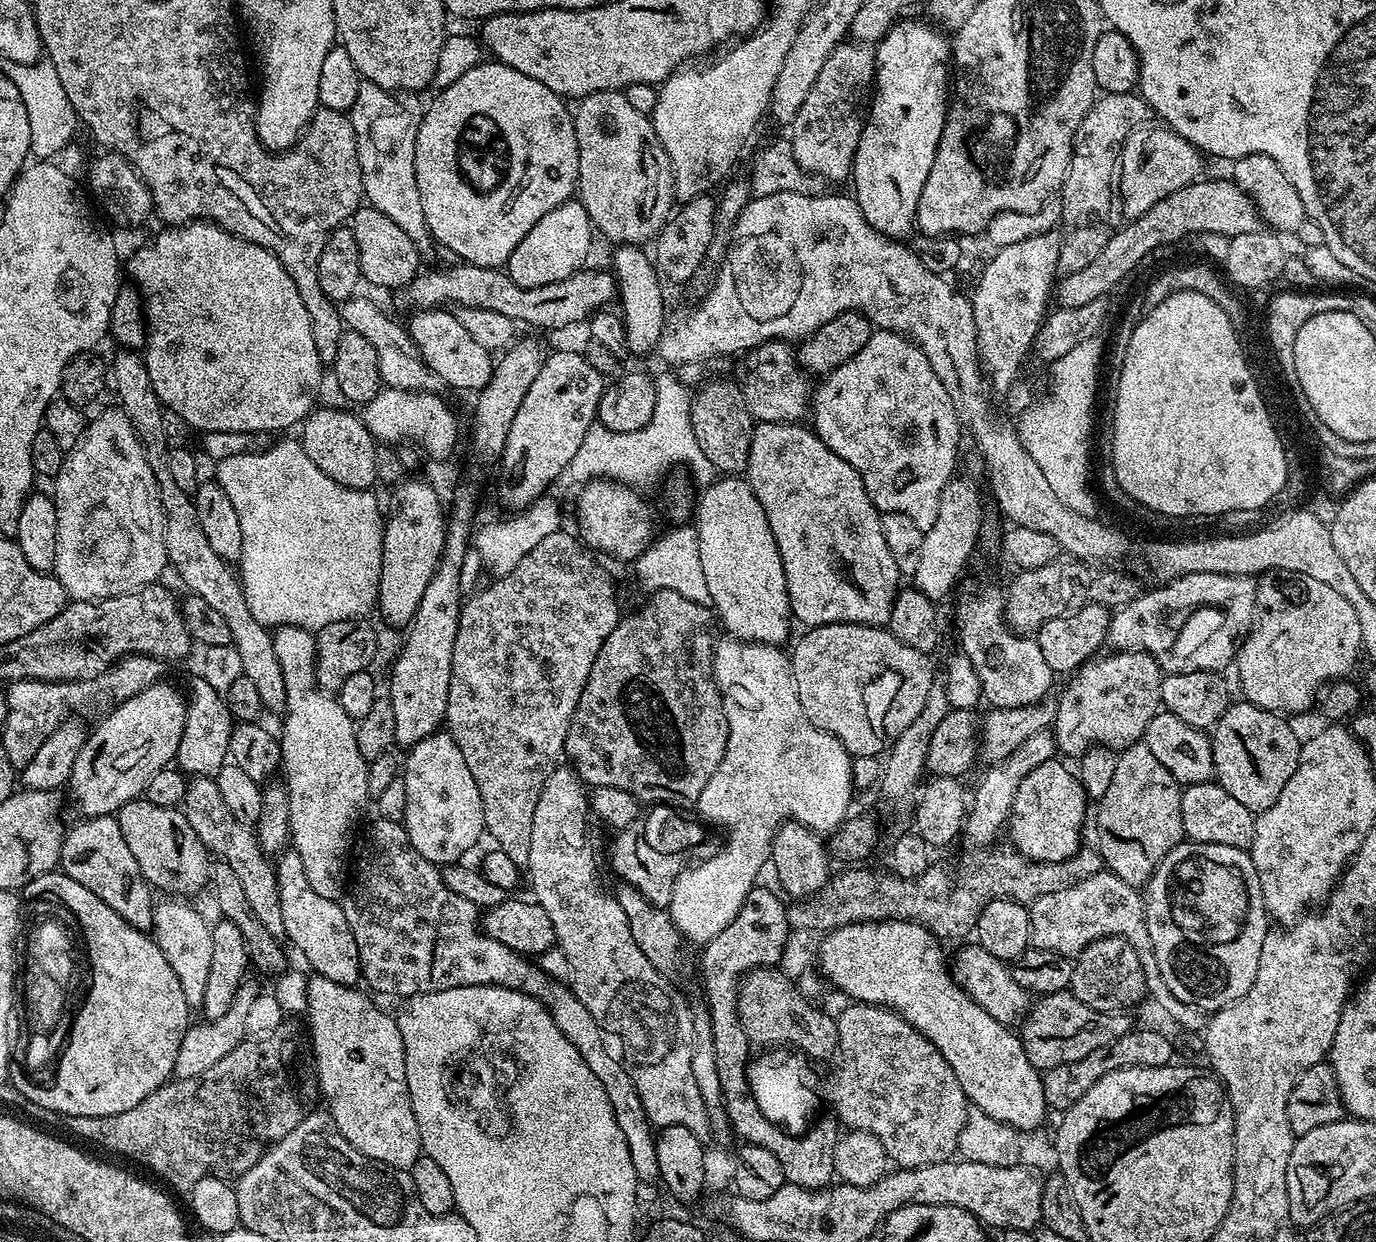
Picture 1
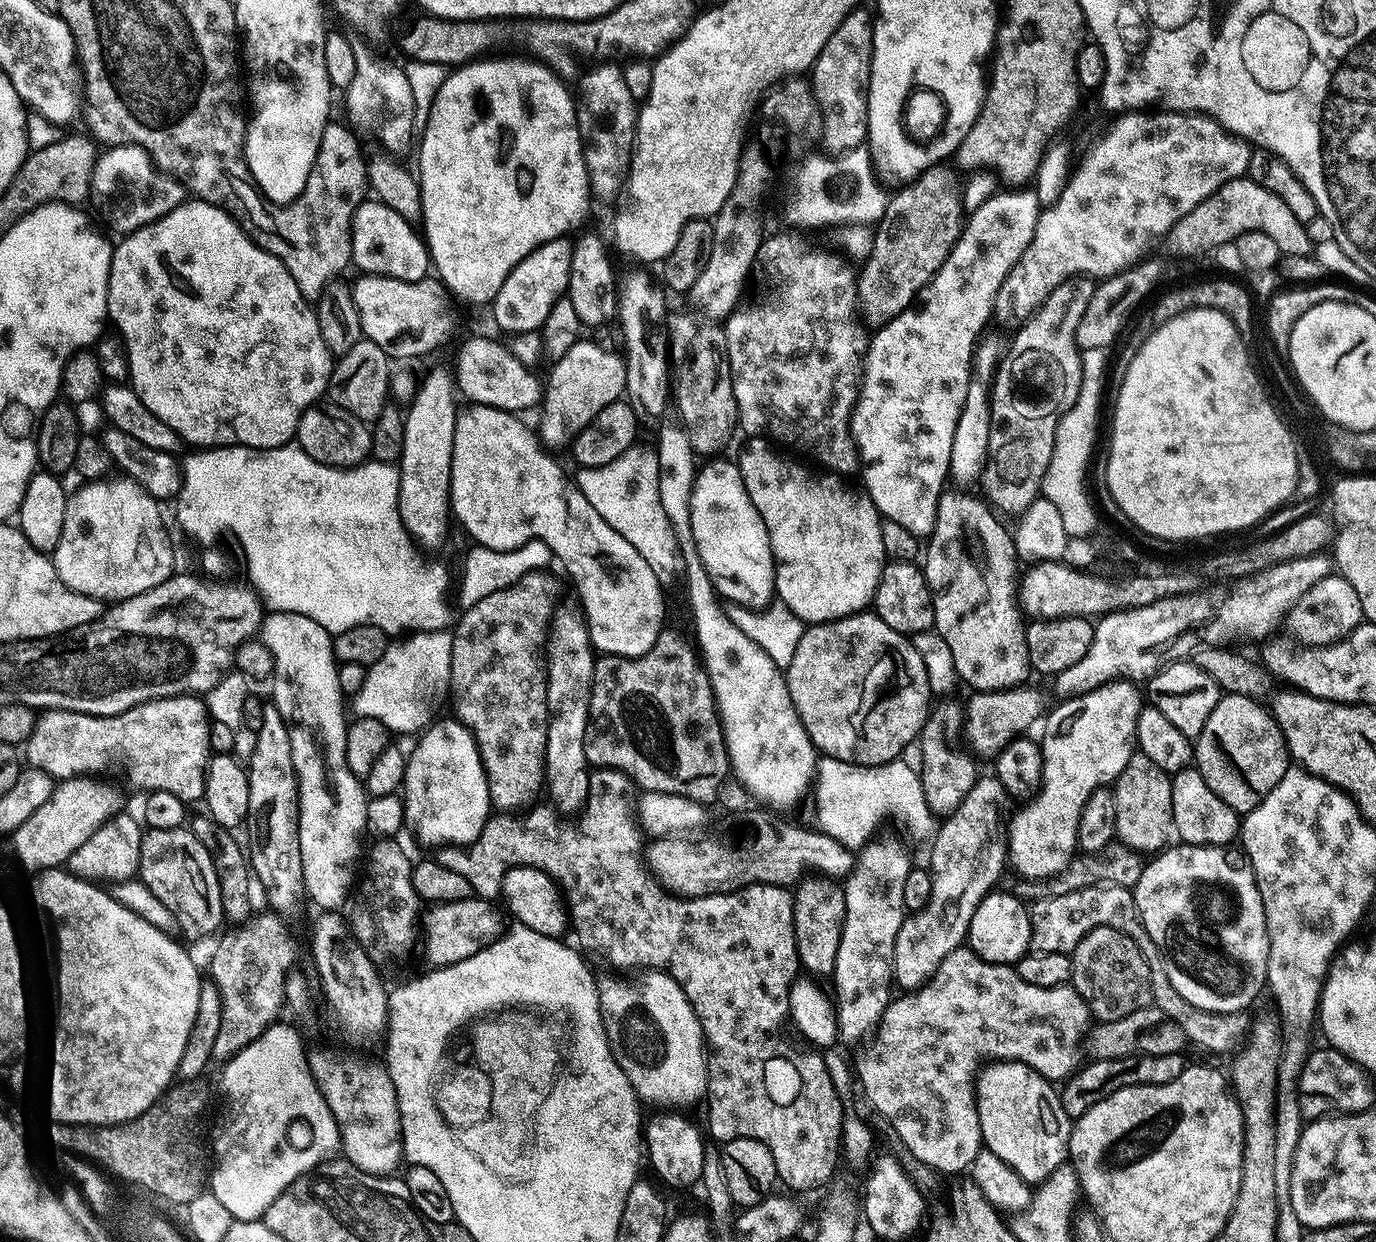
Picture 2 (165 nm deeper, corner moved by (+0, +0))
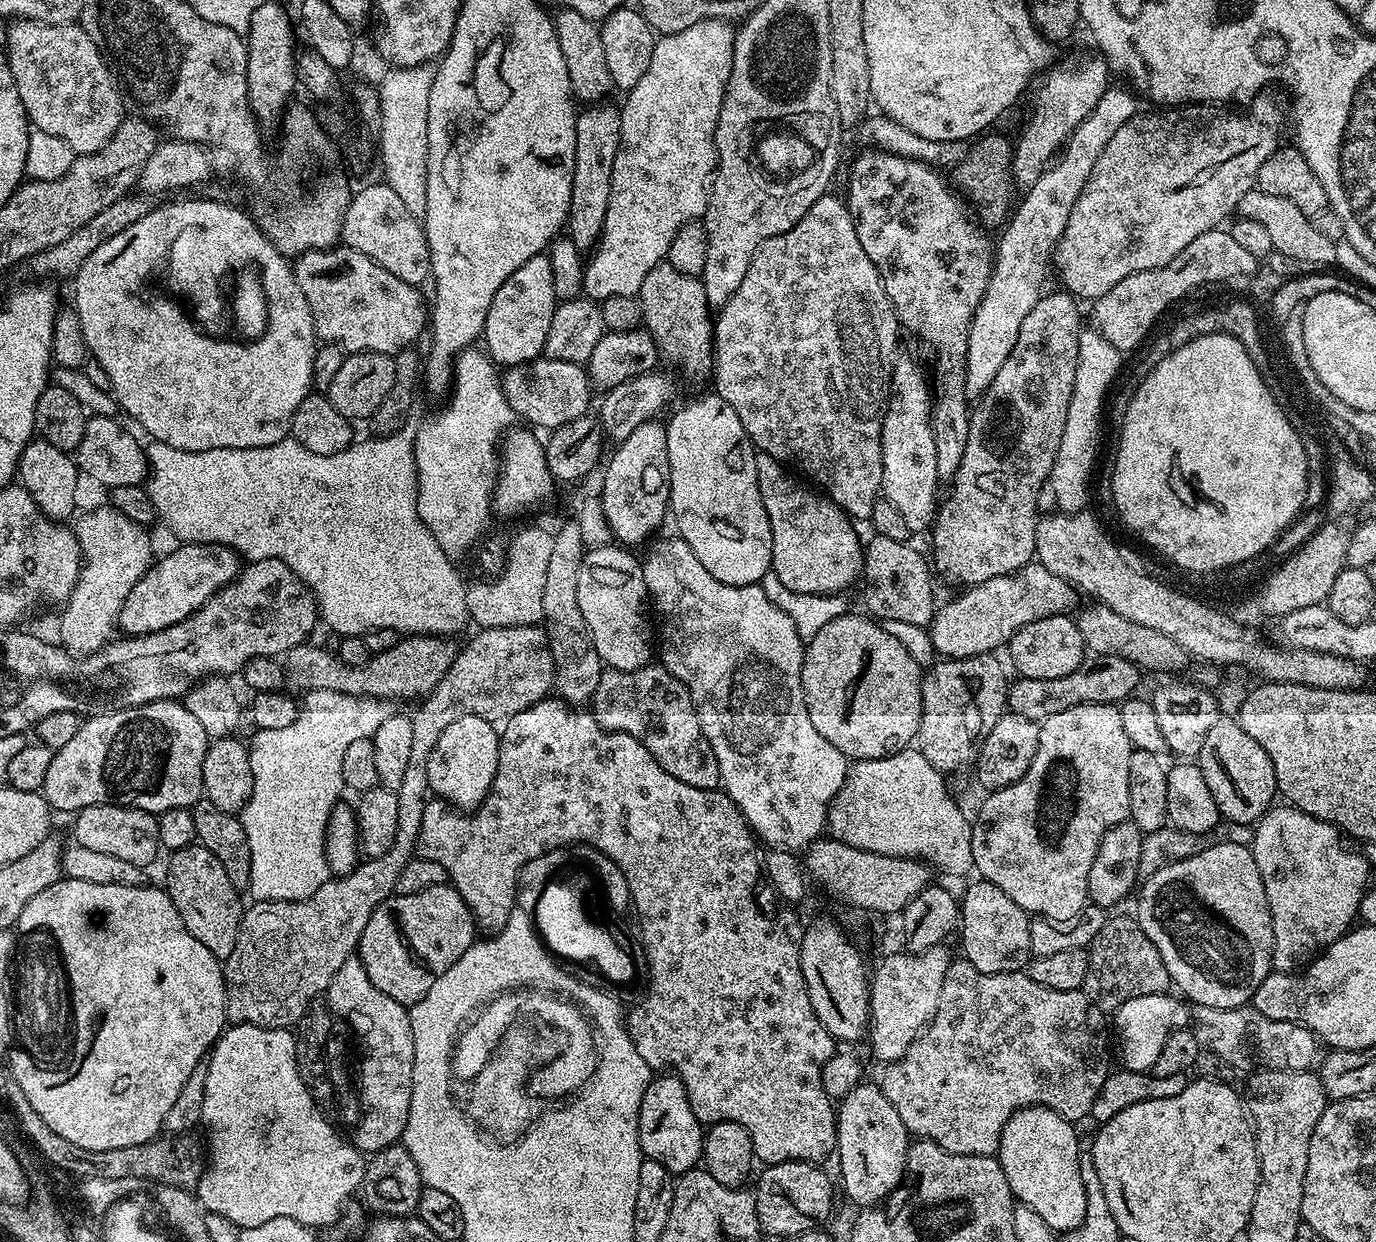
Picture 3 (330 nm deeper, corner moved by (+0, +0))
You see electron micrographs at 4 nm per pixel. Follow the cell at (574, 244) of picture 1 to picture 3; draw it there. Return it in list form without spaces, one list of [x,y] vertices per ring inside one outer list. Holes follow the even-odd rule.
[[[547,255],[531,256],[510,274],[510,278],[506,278],[506,282],[502,282],[498,294],[494,294],[494,302],[490,302],[482,333],[487,355],[500,366],[527,364],[529,360],[537,359],[544,351],[557,305],[554,274]]]

